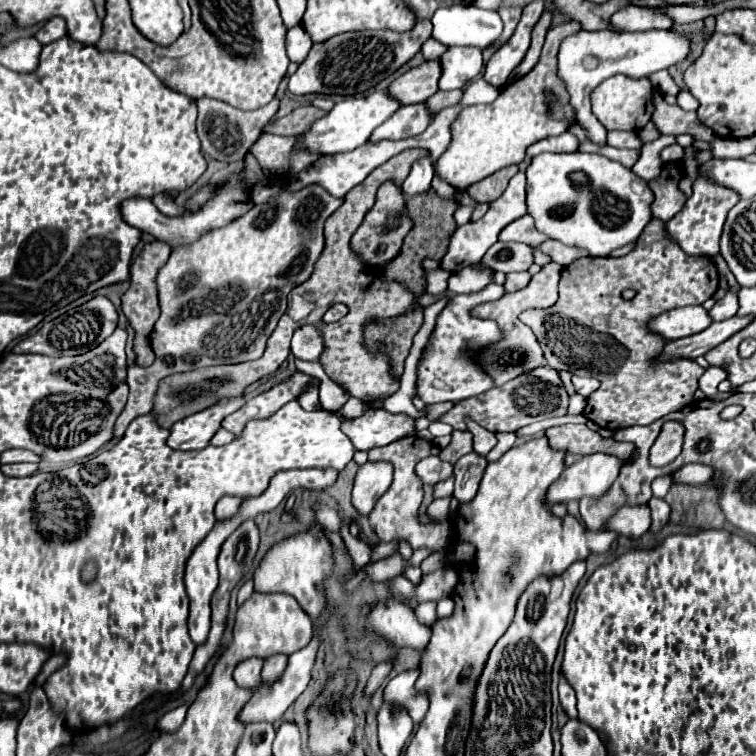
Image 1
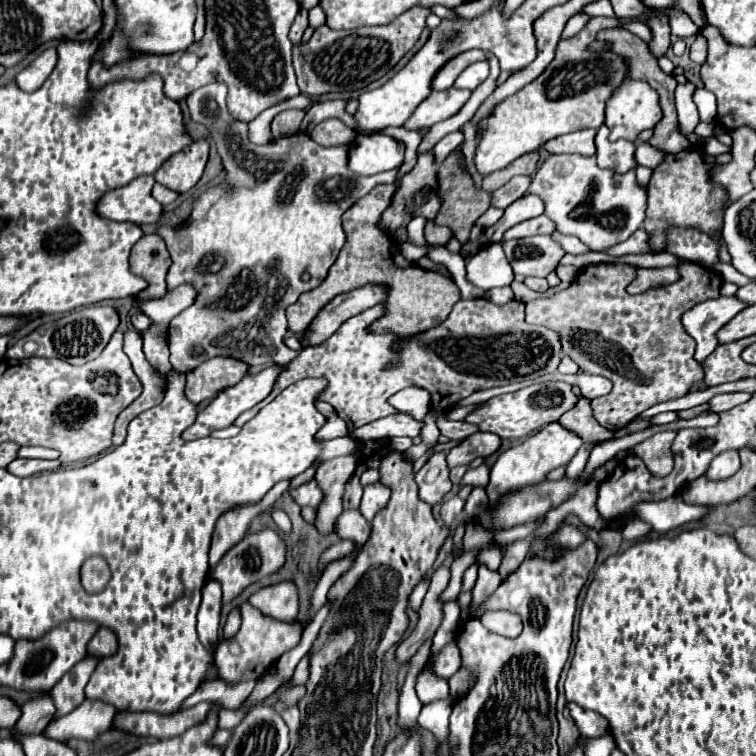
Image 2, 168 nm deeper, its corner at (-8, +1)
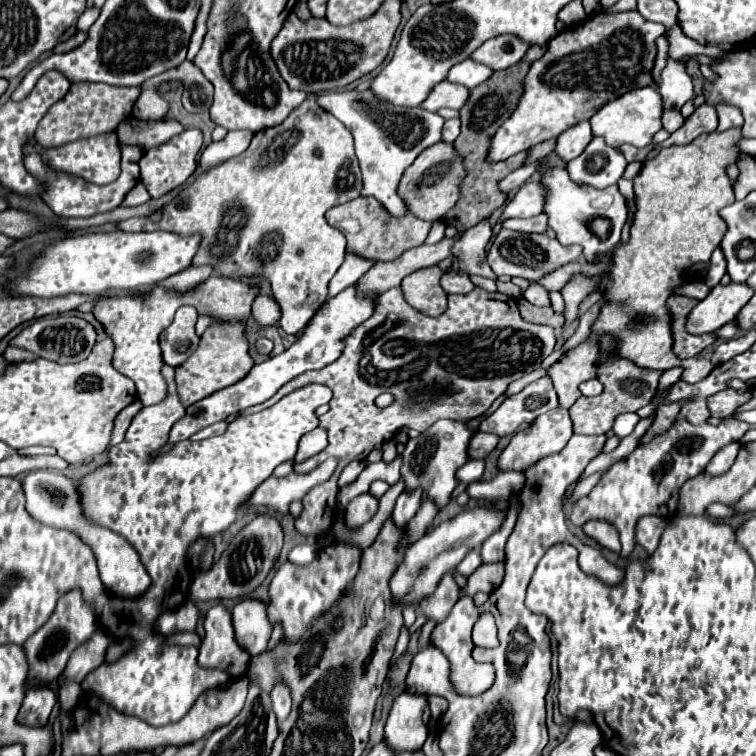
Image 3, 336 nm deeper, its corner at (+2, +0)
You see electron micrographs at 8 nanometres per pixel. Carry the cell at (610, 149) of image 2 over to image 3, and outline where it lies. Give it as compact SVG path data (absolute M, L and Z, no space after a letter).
M594 137L584 153L572 159L566 169L576 183L586 183L596 189L604 189L614 185L626 169L628 161L620 155L620 149L608 147L604 139Z

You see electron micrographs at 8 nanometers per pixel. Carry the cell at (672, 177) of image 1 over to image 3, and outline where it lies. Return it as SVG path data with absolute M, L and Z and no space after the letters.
M732 129L732 131L724 131L724 133L714 131L714 133L708 133L708 135L700 135L698 139L694 139L688 145L676 145L676 147L660 149L654 159L644 161L640 173L634 177L634 193L636 193L638 211L636 211L634 225L630 229L630 241L614 251L612 263L608 263L608 257L602 255L596 265L568 263L568 267L560 267L560 271L552 271L552 275L544 275L544 279L540 279L540 285L546 287L548 291L560 291L566 285L566 281L572 277L572 273L584 273L584 275L606 273L600 289L604 291L604 295L608 297L610 303L602 309L598 321L594 323L592 335L582 345L578 345L576 349L570 349L566 357L560 357L550 367L550 371L538 369L532 375L526 375L526 377L510 383L504 395L516 394L524 389L527 384L540 379L542 375L550 375L552 381L554 381L554 389L558 393L558 399L560 399L560 407L570 409L582 397L578 385L582 381L588 381L588 379L596 377L596 363L598 363L598 337L596 335L602 335L602 333L610 333L614 337L620 337L622 343L618 347L618 355L634 361L640 367L660 369L660 371L672 369L676 365L684 367L682 379L686 383L698 383L700 379L704 379L712 371L714 366L707 358L698 359L698 357L693 357L682 361L682 359L678 359L672 353L672 335L670 335L670 327L668 327L670 325L670 315L668 315L668 309L666 309L666 299L672 293L672 289L682 283L680 273L686 267L690 267L690 265L694 265L698 261L708 261L711 258L712 251L720 245L720 241L722 241L722 237L726 233L726 223L722 221L718 211L722 207L734 203L732 181L726 175L726 165L734 163L736 157L740 155L740 149L736 147L736 141L740 137L742 137L740 129Z

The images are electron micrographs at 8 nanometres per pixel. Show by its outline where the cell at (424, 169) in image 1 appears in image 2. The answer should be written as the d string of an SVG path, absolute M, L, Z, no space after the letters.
M456 130L456 132L444 136L444 138L434 146L434 154L436 154L436 158L438 158L438 164L444 162L444 158L446 158L450 152L454 152L462 142L464 142L462 130Z

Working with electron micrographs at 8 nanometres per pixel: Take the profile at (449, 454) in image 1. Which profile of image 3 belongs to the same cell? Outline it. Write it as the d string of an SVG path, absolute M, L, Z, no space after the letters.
M474 433L470 443L468 443L468 457L470 459L484 459L498 443L498 435L492 435L492 433Z

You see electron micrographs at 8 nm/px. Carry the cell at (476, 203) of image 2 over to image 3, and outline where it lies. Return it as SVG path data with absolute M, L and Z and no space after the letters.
M516 63L516 65L512 65L512 67L504 69L504 71L494 71L490 75L490 79L486 79L482 85L478 85L476 89L470 91L470 99L460 109L462 133L454 141L454 149L462 157L466 177L460 183L460 199L458 199L458 203L442 219L444 223L456 227L458 231L466 231L466 229L474 227L484 217L488 217L494 209L504 205L506 195L498 191L498 181L504 179L514 169L518 169L522 165L522 161L524 161L526 153L518 153L514 159L506 159L506 161L500 161L500 163L488 163L486 153L488 153L488 143L490 143L494 131L514 111L514 105L516 105L516 101L518 101L518 97L522 93L522 83L524 83L524 77L528 73L528 67L530 65L526 65L526 63Z

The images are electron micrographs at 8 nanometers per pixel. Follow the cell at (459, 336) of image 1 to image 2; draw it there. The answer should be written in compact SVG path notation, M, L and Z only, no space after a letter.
M504 286L504 288L492 288L486 292L486 298L490 298L492 302L498 302L498 304L506 304L514 298L512 294L512 288L510 286Z

